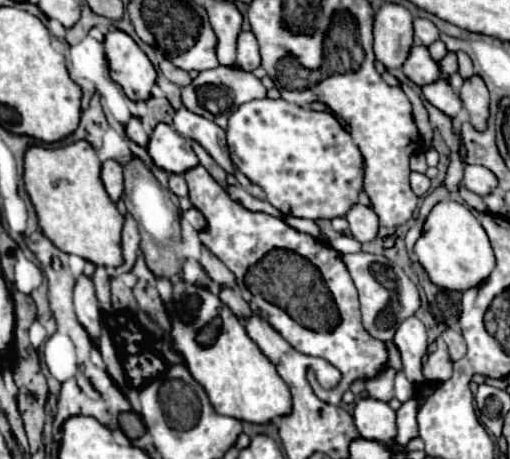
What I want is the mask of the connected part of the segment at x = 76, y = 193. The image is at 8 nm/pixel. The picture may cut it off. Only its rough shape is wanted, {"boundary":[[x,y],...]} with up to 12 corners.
{"boundary":[[91,143],[31,145],[23,183],[43,235],[117,267],[123,217]]}

